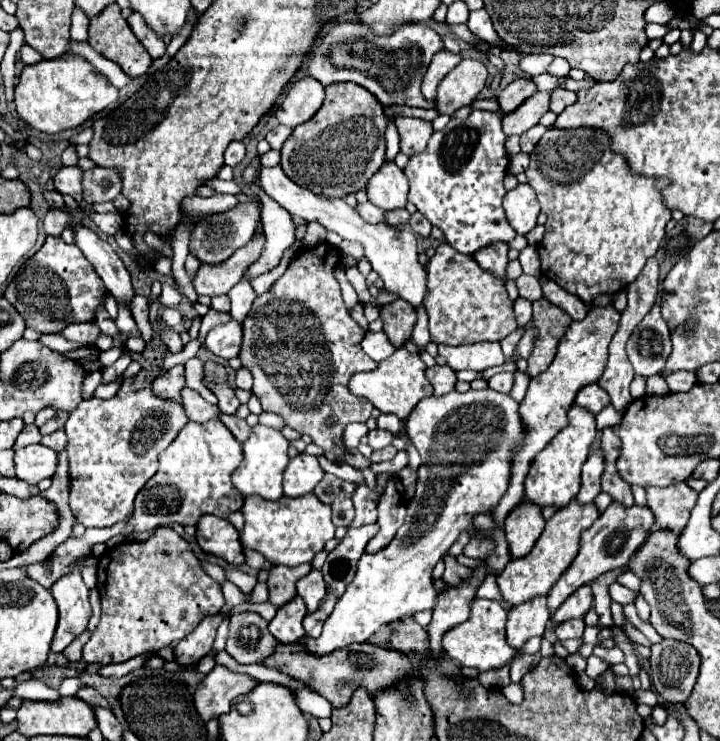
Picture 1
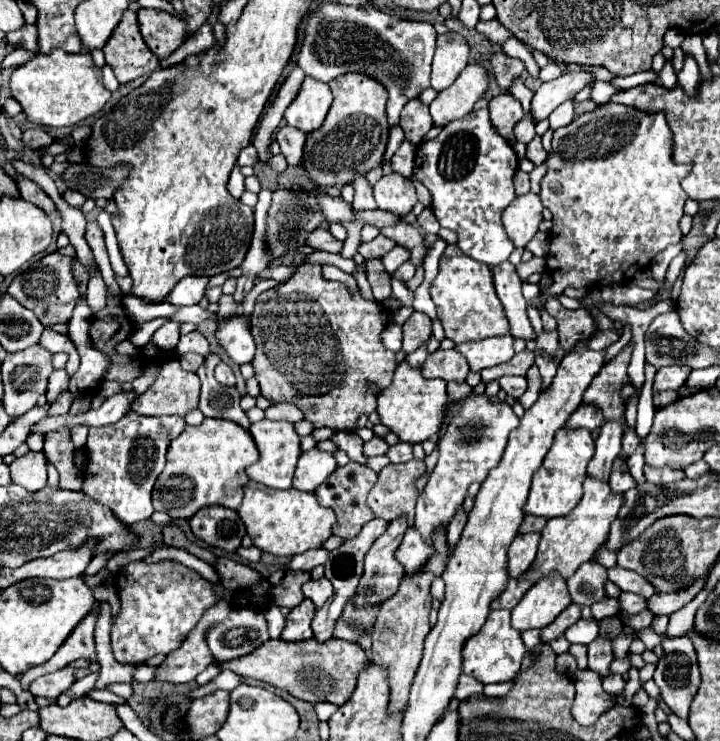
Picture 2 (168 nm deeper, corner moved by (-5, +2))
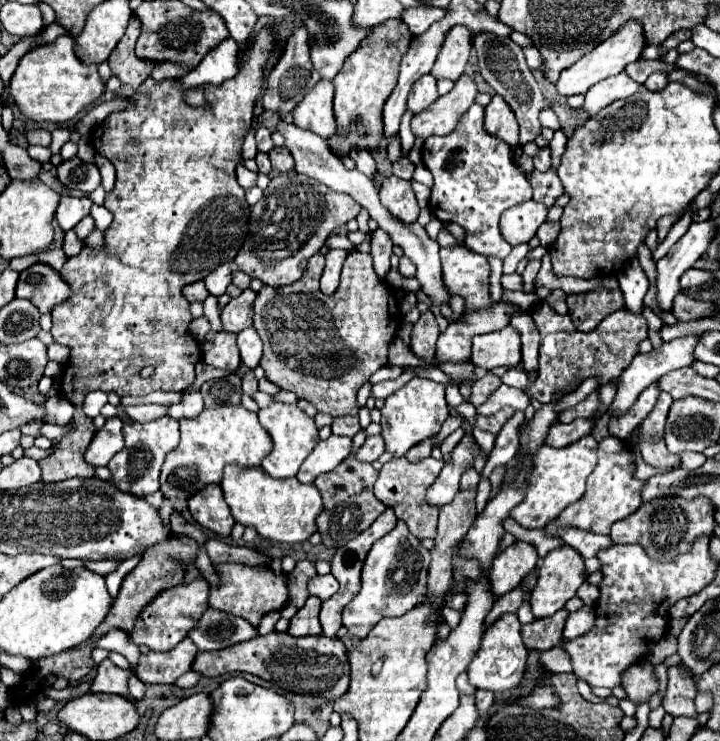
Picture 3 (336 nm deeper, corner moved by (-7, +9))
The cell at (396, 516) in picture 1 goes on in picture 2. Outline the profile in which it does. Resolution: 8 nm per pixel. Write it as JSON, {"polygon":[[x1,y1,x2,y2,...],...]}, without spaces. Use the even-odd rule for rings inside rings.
{"polygon":[[398,516,390,522,388,530,372,544,372,548,366,554,366,566,364,574,360,578,360,590,374,588,372,596,358,594,356,604,374,604,384,602,386,598,394,596,398,590,398,584,402,580,402,566,394,558,396,548,400,546,400,540,408,528,406,516]]}

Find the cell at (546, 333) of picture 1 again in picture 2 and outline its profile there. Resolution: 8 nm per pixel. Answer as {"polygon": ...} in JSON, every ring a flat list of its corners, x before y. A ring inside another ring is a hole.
{"polygon":[[550,298,544,304,546,312,556,318,558,322,558,338,560,338,560,348,570,352,576,340,582,340,584,336,590,336,596,332,596,322,592,320,590,312,586,308,578,310,566,310,556,298]]}

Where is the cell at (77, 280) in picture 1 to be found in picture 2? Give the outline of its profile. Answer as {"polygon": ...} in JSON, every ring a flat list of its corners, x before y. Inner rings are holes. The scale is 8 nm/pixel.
{"polygon":[[60,252,46,254,38,262,30,264,24,272,20,272,10,282,8,294,14,296,16,300,20,300,20,304,24,304,24,308,30,308,32,312,36,312,38,320,44,326,54,326,54,324,60,324,60,322,68,322,72,318,72,312,74,312,76,304,82,298,78,280,74,276,72,262,74,262,72,256,64,256]]}

